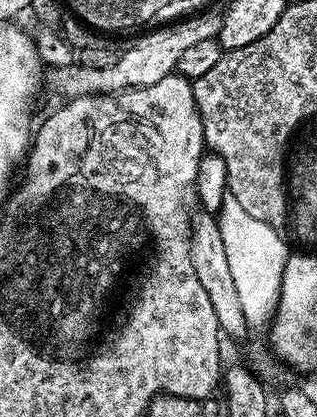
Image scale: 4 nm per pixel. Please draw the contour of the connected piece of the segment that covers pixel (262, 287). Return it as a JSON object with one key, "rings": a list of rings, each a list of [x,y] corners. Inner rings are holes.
{"rings":[[[231,193],[223,198],[223,207],[217,211],[217,221],[221,232],[221,244],[225,244],[225,260],[229,260],[229,273],[241,303],[241,310],[249,320],[263,320],[278,309],[281,299],[279,286],[283,283],[283,270],[287,266],[289,249],[283,243],[280,231],[249,216]]]}

